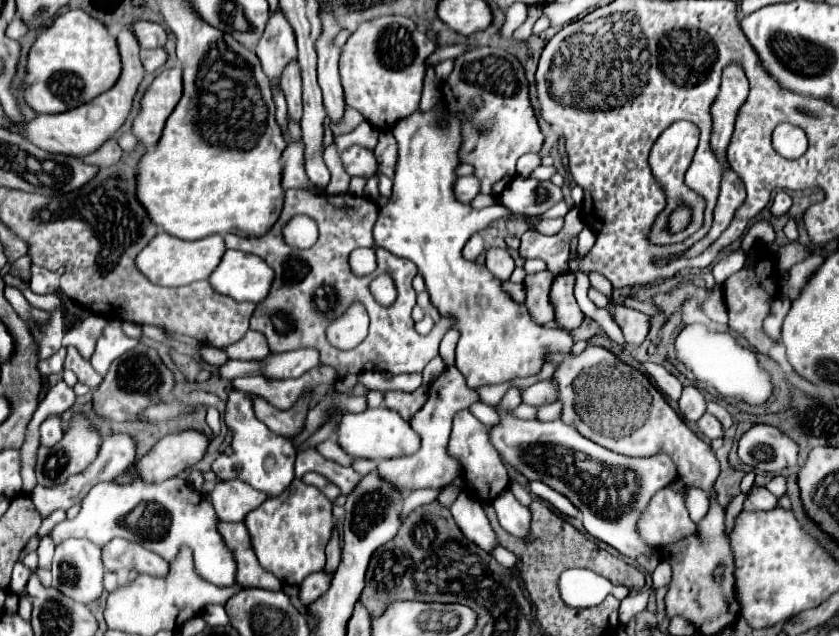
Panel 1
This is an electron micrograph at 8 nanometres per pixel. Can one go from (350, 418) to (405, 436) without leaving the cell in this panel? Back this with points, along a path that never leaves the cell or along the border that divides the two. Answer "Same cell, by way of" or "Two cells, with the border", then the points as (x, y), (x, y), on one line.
Same cell, by way of (385, 433)

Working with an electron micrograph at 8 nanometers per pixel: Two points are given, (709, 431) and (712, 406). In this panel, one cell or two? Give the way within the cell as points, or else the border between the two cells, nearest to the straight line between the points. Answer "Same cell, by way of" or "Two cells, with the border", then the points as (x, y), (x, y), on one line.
Two cells, with the border (706, 412), (709, 412), (711, 415), (714, 415), (721, 422), (721, 425), (723, 426), (724, 430)

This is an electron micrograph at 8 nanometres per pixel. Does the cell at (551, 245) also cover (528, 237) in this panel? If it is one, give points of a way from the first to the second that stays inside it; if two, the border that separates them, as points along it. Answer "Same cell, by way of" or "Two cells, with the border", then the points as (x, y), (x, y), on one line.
Same cell, by way of (540, 239)

